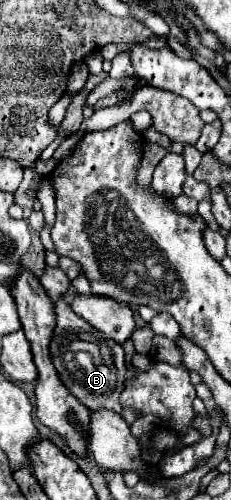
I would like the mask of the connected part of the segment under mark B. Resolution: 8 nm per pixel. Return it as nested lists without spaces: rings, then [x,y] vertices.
[[[64,300],[56,304],[56,330],[50,342],[50,354],[52,362],[66,384],[66,388],[90,410],[112,410],[120,412],[120,394],[124,386],[124,350],[120,344],[108,338],[96,328],[92,328],[84,318],[80,318]]]

